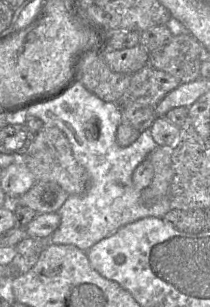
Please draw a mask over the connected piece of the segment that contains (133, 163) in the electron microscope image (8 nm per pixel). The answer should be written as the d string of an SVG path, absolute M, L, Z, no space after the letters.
M80 82L72 86L64 95L51 101L36 104L25 111L27 117L35 116L41 119L45 126L57 127L67 137L75 159L88 171L90 184L88 189L80 195L71 195L57 212L60 225L51 235L50 240L55 244L74 245L87 252L93 245L109 236L120 227L145 217L159 217L171 210L168 193L154 204L147 204L142 199L142 191L133 183L132 175L135 168L158 145L153 139L150 129L140 133L131 145L121 147L117 143L117 128L122 122L122 112L118 103L104 102L89 92Z

